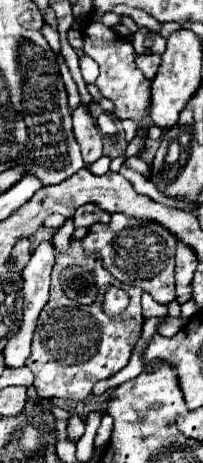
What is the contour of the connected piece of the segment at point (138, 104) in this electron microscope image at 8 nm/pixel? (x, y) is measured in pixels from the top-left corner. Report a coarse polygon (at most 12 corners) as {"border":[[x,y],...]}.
{"border":[[98,20],[84,48],[100,64],[96,86],[116,116],[138,124],[150,80],[134,66],[134,48]]}

